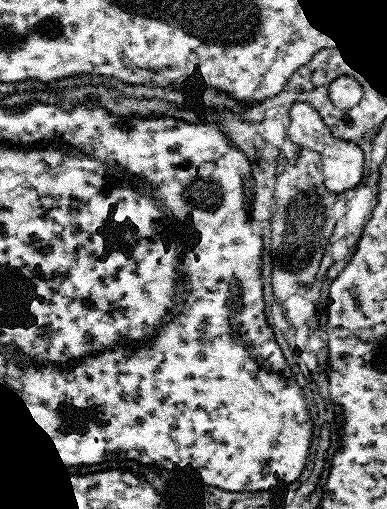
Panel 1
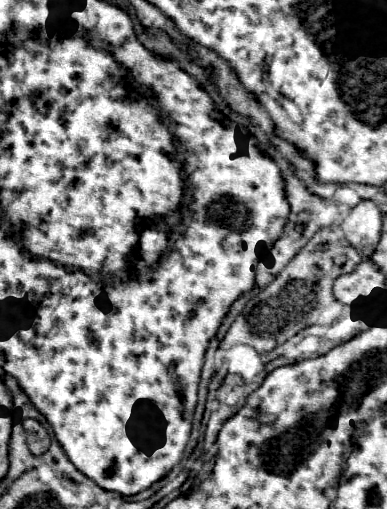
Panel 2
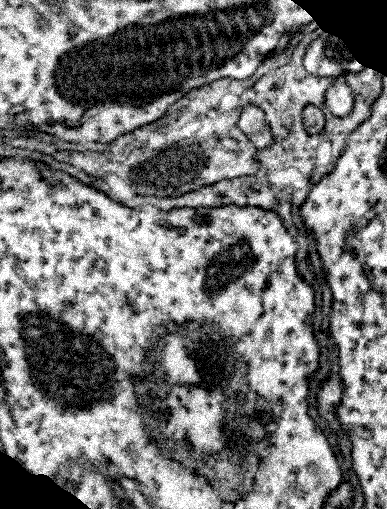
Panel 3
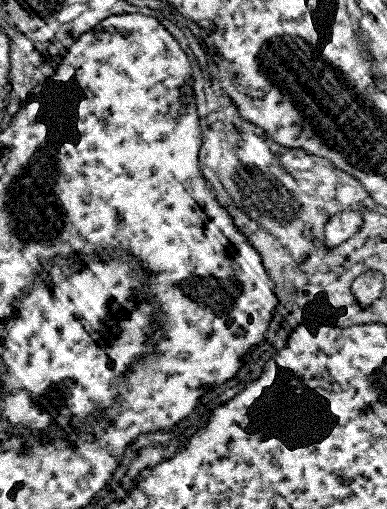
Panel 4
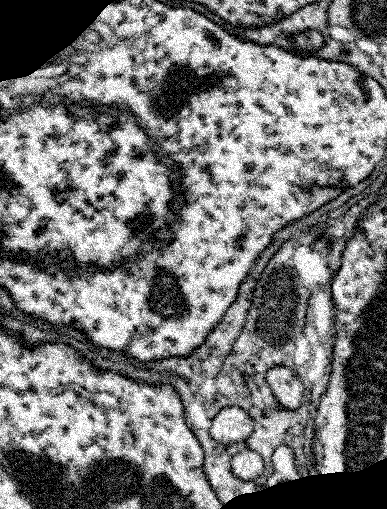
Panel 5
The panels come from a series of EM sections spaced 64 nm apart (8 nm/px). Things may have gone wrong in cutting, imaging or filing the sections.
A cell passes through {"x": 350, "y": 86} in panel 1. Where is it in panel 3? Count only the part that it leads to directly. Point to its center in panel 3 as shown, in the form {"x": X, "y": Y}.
{"x": 338, "y": 99}

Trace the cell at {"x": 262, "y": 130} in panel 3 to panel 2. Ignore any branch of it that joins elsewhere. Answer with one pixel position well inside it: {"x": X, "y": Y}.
{"x": 363, "y": 286}

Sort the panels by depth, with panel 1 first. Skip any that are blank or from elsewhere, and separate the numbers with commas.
1, 2, 5, 4, 3

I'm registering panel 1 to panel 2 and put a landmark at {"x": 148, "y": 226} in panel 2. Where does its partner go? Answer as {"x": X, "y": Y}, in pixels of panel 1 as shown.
{"x": 140, "y": 260}

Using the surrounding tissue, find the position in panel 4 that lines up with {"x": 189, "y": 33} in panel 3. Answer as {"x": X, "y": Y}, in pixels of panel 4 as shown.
{"x": 377, "y": 129}

